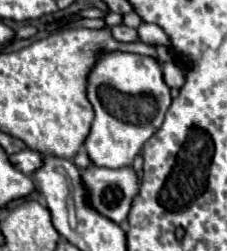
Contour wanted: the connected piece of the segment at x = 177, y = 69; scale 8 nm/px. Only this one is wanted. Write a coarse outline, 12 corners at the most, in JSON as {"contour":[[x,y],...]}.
{"contour":[[174,61],[162,63],[164,81],[170,89],[180,89],[186,73]]}

